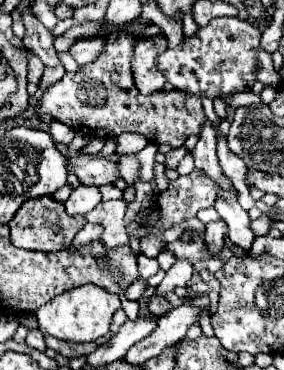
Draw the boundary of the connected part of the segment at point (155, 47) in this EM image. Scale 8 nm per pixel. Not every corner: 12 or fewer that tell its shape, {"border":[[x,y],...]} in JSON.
{"border":[[164,34],[136,38],[132,76],[140,94],[162,90],[166,78],[154,66],[168,48]]}

